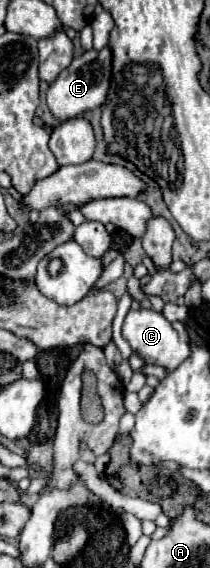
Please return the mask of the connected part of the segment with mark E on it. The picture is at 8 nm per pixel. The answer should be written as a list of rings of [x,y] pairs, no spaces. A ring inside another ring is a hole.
[[[103,48],[101,52],[89,50],[83,56],[75,58],[47,90],[47,106],[51,114],[55,116],[55,120],[65,122],[83,112],[99,108],[107,98],[109,78],[111,78],[111,50],[109,48]]]

